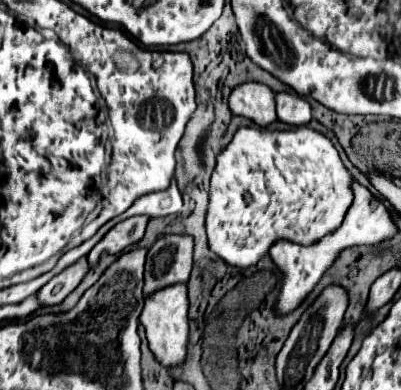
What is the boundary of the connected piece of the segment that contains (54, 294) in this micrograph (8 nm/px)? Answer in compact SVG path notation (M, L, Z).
M82 257L80 261L76 261L74 265L64 269L60 275L50 279L38 291L40 305L60 305L78 287L78 283L86 275L86 271L88 271L88 263L86 263L86 257Z

